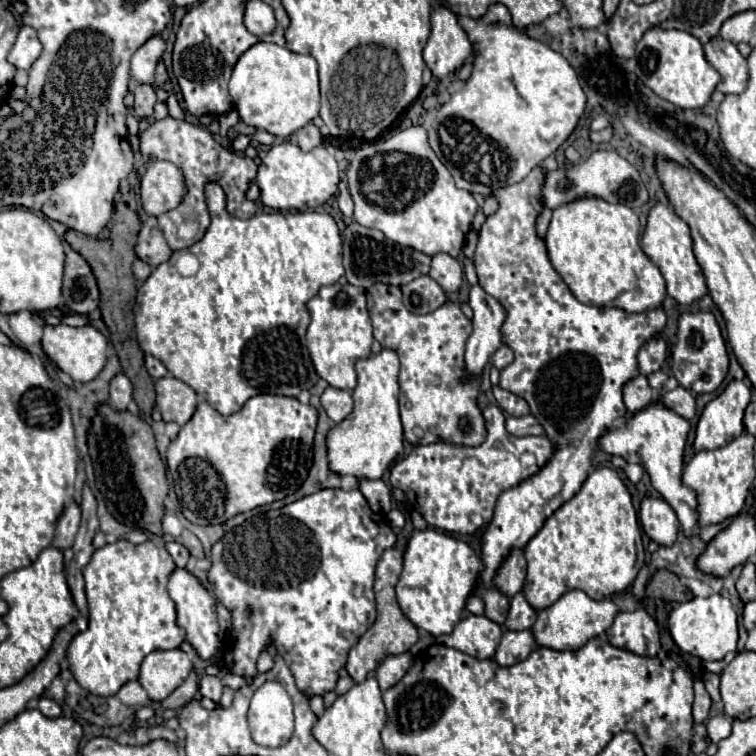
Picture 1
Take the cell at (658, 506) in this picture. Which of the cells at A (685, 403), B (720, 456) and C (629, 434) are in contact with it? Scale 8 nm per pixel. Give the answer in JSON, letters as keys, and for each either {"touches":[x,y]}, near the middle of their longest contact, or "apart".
{"A":"apart","B":"apart","C":{"touches":[672,510]}}

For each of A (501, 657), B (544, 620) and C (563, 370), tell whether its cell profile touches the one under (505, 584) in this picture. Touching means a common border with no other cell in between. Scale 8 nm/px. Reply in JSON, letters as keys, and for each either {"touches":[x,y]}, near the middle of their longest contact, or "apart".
{"A":"apart","B":"apart","C":{"touches":[502,563]}}

